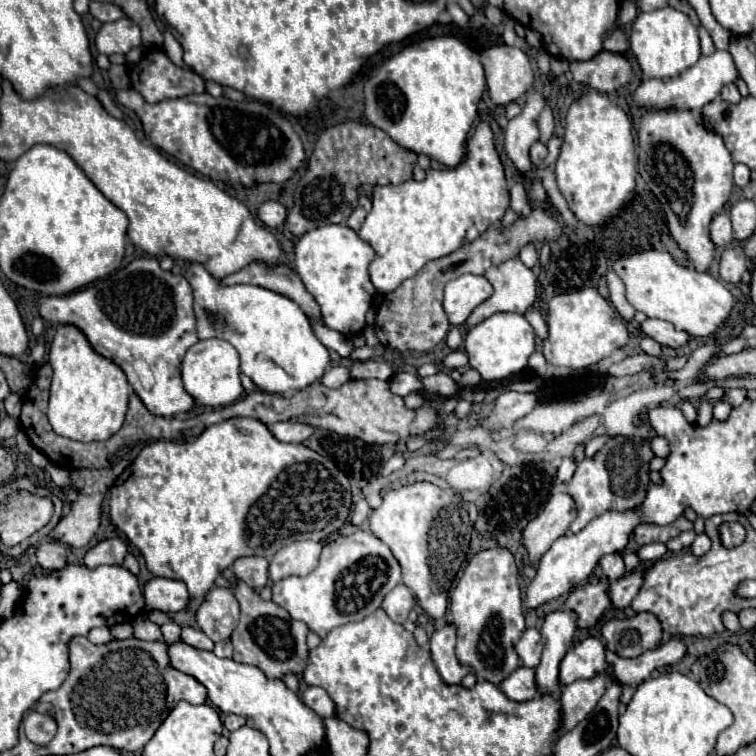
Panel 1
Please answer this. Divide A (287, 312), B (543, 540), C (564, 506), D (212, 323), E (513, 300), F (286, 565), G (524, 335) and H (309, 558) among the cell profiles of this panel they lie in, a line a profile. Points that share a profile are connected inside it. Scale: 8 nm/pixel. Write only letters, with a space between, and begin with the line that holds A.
A D
B C
E
F H
G

